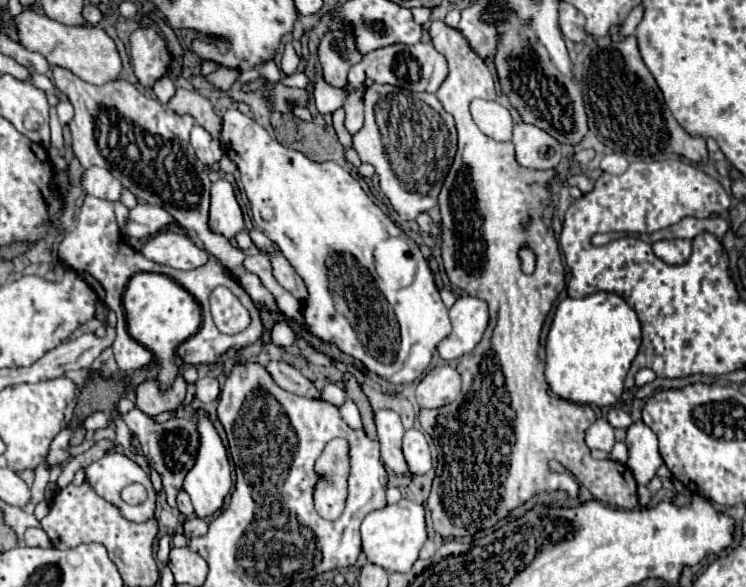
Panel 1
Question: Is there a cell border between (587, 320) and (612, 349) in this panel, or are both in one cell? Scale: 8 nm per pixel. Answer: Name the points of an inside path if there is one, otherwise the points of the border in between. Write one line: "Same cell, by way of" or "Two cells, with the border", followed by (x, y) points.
Same cell, by way of (588, 345)

